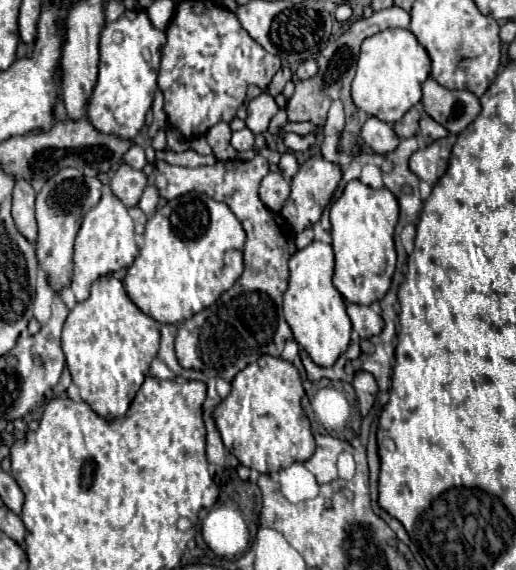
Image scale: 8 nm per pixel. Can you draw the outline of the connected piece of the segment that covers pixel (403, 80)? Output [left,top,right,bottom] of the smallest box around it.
[352,28,430,122]

